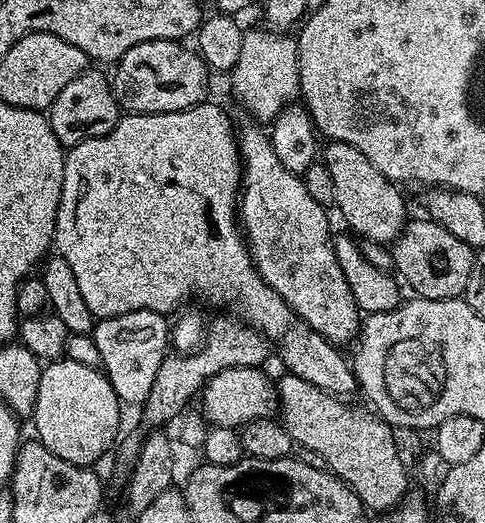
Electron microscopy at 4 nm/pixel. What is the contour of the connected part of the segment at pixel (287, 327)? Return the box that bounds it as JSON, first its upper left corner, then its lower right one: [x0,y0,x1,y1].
[53,102,359,398]

